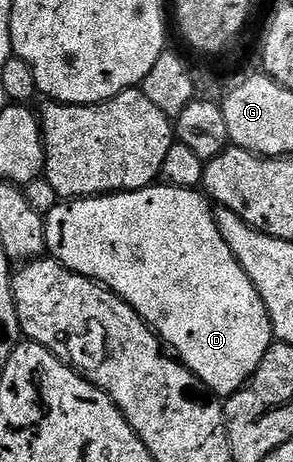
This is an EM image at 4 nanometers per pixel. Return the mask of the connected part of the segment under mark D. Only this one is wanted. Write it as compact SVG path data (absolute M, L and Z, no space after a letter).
M155 184L146 186L143 190L128 190L120 194L103 194L96 198L62 200L56 208L52 208L50 214L45 215L46 249L49 257L72 273L100 282L113 294L119 294L173 351L178 361L188 367L211 392L225 400L250 381L256 368L260 368L260 360L264 360L268 348L275 341L275 336L274 330L270 327L270 317L264 308L264 300L260 300L260 292L256 292L252 280L248 280L244 268L240 268L236 256L232 256L232 248L224 244L224 236L220 236L215 211L210 209L212 209L211 203L198 190L185 190L165 184Z

